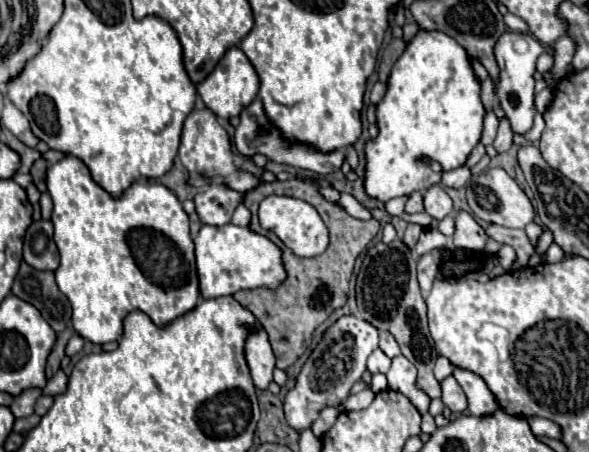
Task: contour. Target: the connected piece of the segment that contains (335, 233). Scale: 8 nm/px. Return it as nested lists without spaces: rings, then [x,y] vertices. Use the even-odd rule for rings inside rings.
[[[292,178],[286,182],[268,182],[268,184],[258,184],[256,188],[252,188],[250,192],[244,194],[244,206],[252,212],[252,220],[250,220],[250,230],[256,234],[266,236],[268,240],[272,240],[280,250],[282,250],[282,262],[284,262],[284,270],[286,270],[286,280],[276,288],[254,288],[254,290],[240,290],[234,294],[234,298],[246,306],[256,320],[262,324],[262,328],[266,330],[274,356],[276,356],[276,366],[280,370],[286,370],[288,366],[292,366],[304,352],[306,348],[312,344],[312,336],[316,332],[316,328],[340,306],[346,304],[346,290],[348,290],[348,282],[354,270],[354,262],[358,258],[358,254],[374,240],[374,236],[380,232],[380,222],[376,218],[362,222],[352,218],[340,204],[328,202],[318,188],[318,182],[314,178]],[[270,194],[284,194],[284,196],[292,196],[292,198],[300,198],[306,200],[308,204],[312,204],[318,214],[322,216],[322,220],[326,222],[328,230],[330,230],[330,246],[326,248],[324,254],[314,256],[314,258],[298,258],[294,256],[272,232],[264,230],[258,224],[258,202]]]

